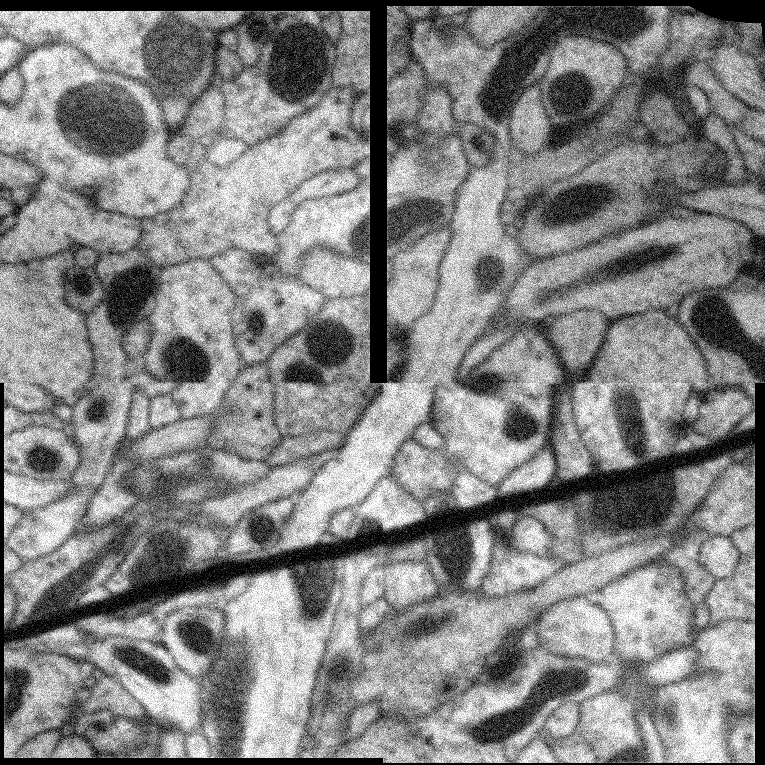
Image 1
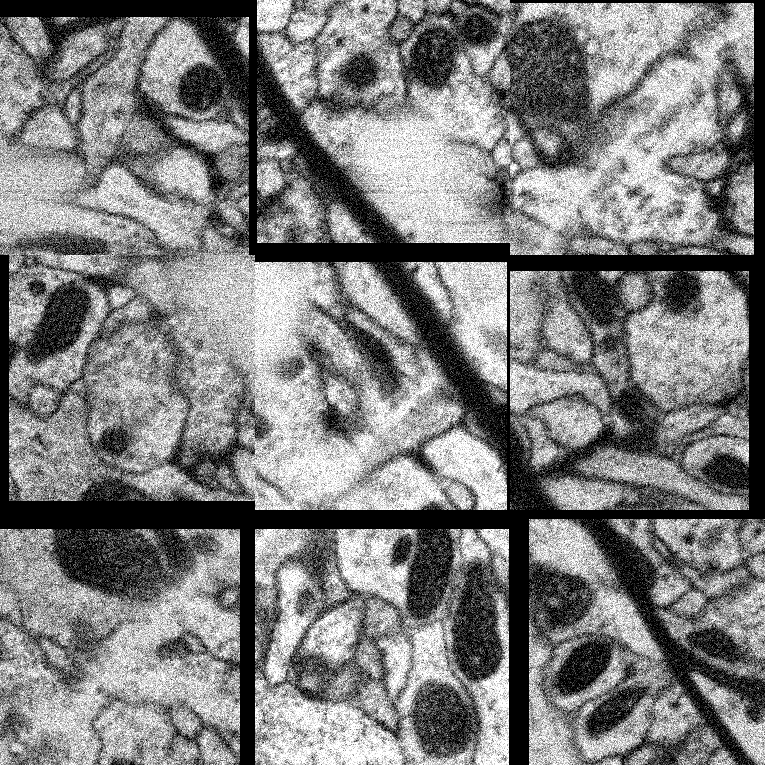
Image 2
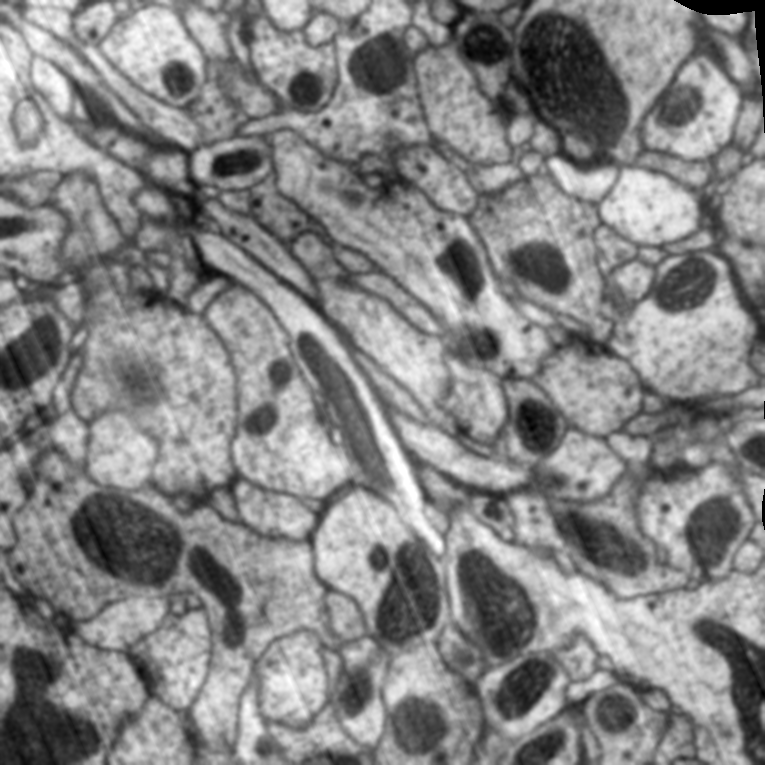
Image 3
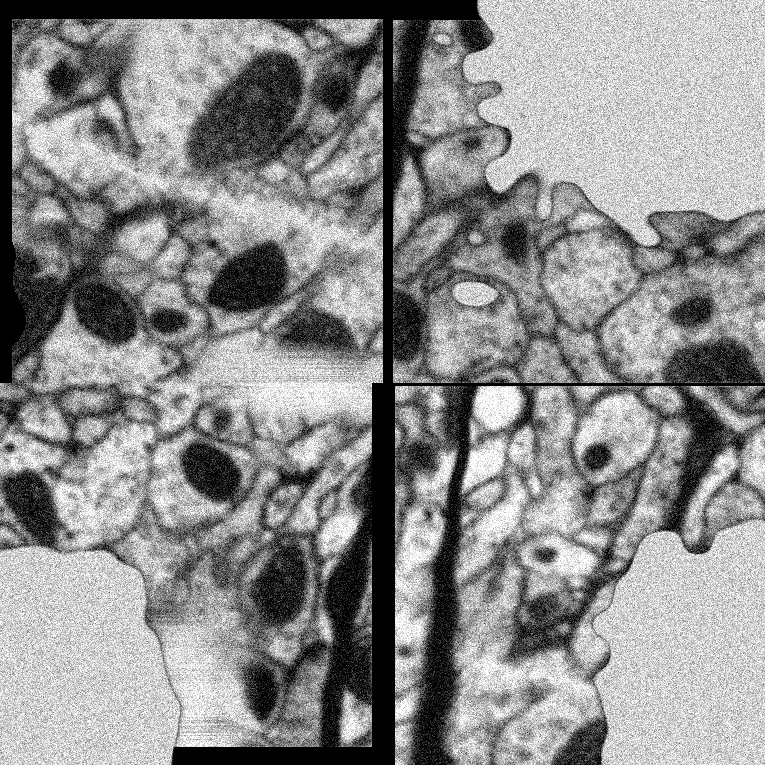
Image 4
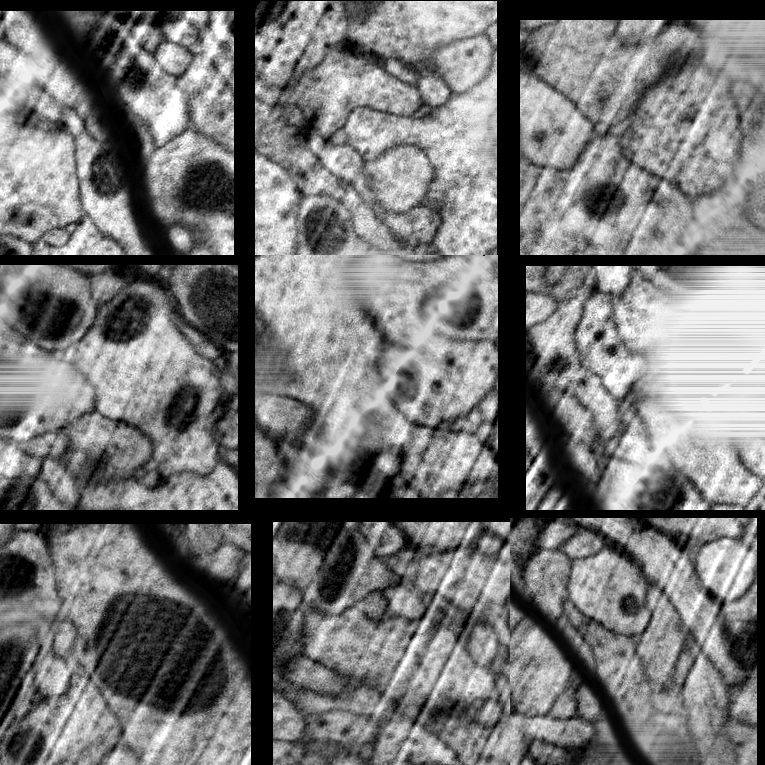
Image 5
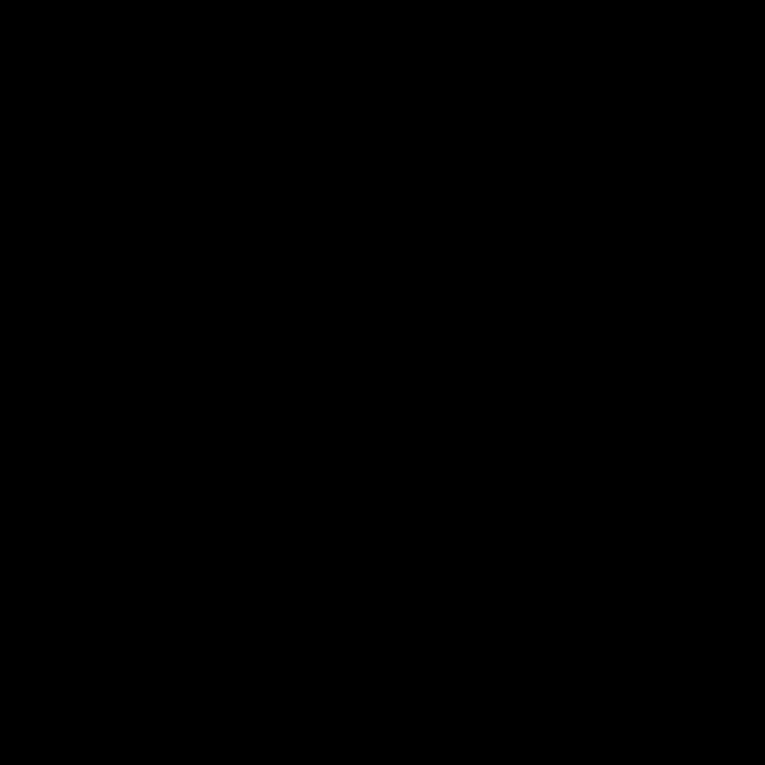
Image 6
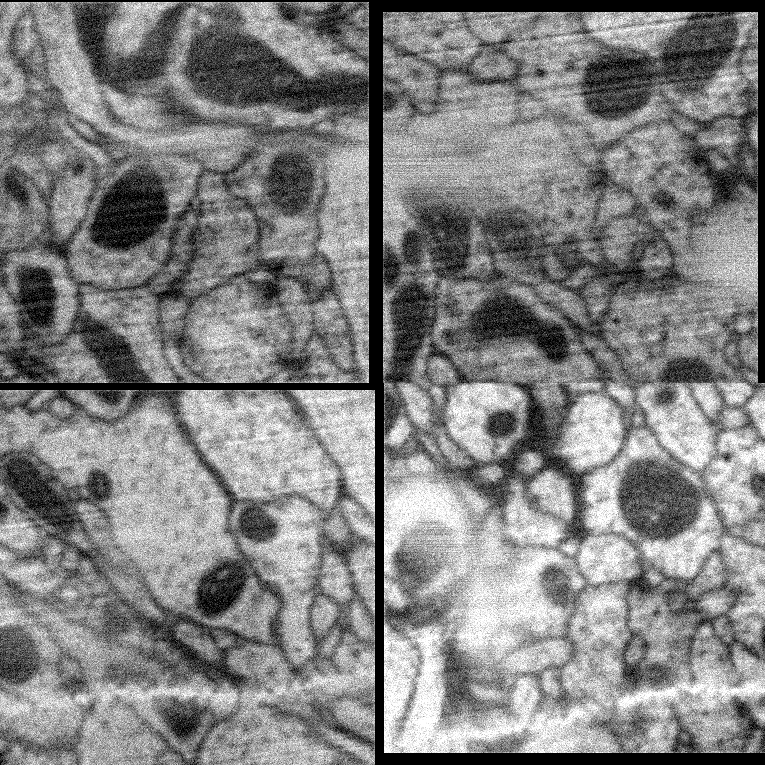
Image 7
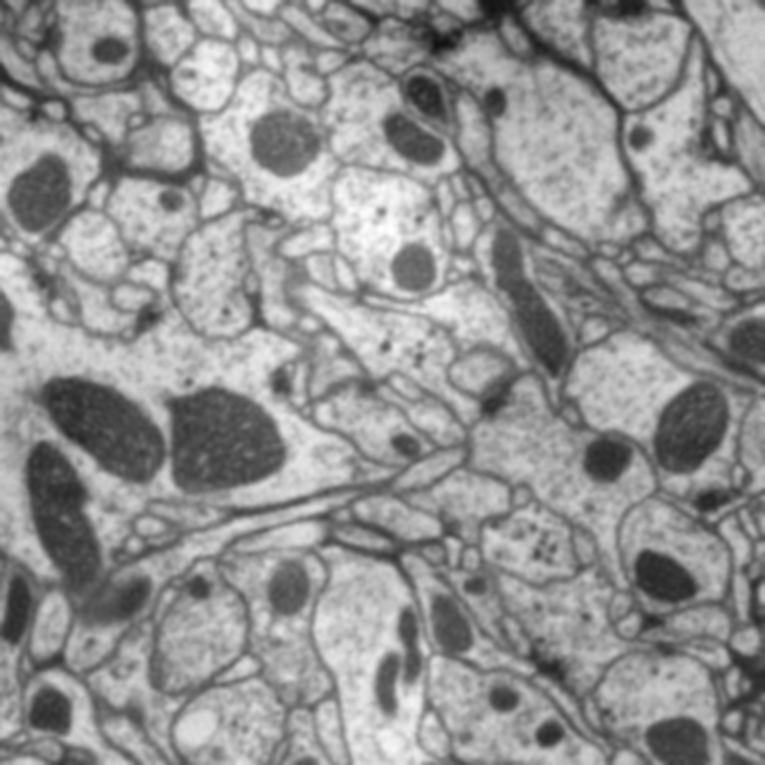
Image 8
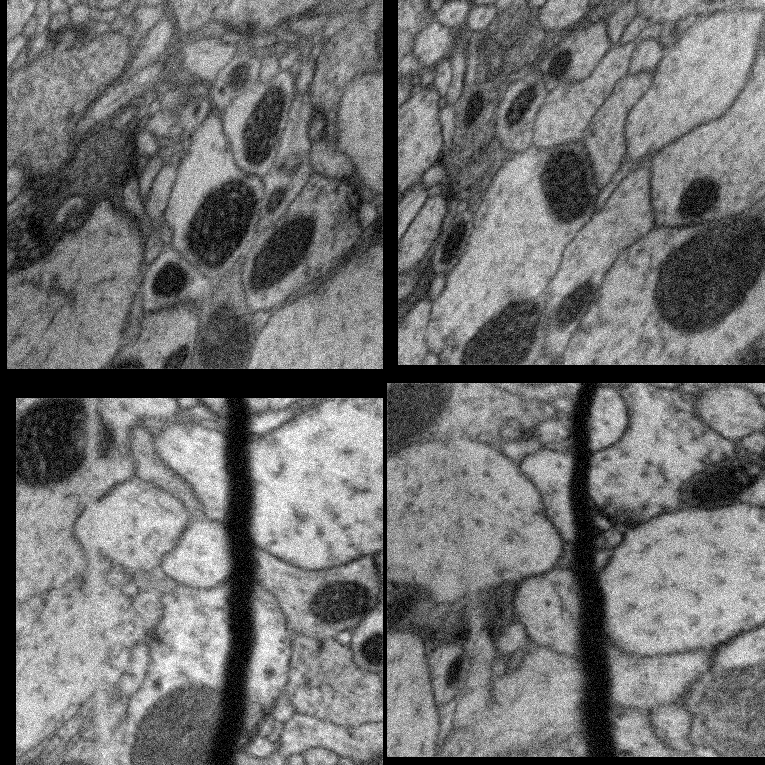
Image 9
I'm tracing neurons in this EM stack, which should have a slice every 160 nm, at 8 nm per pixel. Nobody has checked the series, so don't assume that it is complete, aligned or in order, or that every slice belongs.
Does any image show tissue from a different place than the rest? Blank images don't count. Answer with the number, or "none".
9

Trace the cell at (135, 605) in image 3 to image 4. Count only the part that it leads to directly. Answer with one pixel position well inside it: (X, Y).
(647, 260)

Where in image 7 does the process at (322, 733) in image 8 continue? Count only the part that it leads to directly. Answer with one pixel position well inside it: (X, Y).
(330, 321)

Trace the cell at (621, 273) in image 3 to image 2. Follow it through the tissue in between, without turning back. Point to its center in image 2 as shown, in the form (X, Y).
(635, 290)

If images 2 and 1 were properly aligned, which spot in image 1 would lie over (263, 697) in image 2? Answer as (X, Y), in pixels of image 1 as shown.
(502, 681)

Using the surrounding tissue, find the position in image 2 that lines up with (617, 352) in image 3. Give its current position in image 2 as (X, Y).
(586, 375)

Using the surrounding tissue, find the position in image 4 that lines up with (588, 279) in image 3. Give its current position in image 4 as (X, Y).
(191, 297)

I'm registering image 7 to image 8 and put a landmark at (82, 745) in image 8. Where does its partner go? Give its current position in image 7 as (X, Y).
(78, 362)

